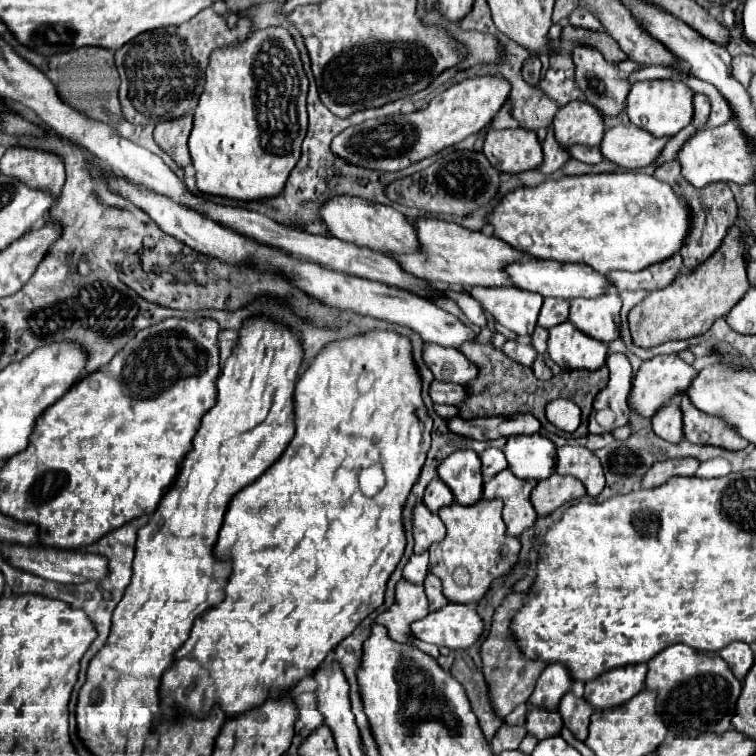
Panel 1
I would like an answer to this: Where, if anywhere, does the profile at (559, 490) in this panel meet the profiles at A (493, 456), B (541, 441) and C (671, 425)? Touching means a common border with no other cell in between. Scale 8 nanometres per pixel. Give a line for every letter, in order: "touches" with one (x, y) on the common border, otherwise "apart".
A: apart
B: touches (546, 477)
C: apart

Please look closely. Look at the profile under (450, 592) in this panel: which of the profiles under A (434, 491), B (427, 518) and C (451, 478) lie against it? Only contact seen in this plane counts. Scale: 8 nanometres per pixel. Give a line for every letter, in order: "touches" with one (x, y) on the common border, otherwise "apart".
A: touches (445, 506)
B: touches (445, 532)
C: touches (468, 505)

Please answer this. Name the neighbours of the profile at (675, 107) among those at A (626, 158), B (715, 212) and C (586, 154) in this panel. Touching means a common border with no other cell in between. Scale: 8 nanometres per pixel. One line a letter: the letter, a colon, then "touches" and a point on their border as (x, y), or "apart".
A: touches (649, 132)
B: apart
C: apart

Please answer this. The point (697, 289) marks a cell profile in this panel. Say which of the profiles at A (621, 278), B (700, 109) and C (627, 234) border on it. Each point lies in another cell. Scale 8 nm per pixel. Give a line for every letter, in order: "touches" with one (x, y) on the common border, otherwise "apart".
A: touches (667, 284)
B: apart
C: apart

